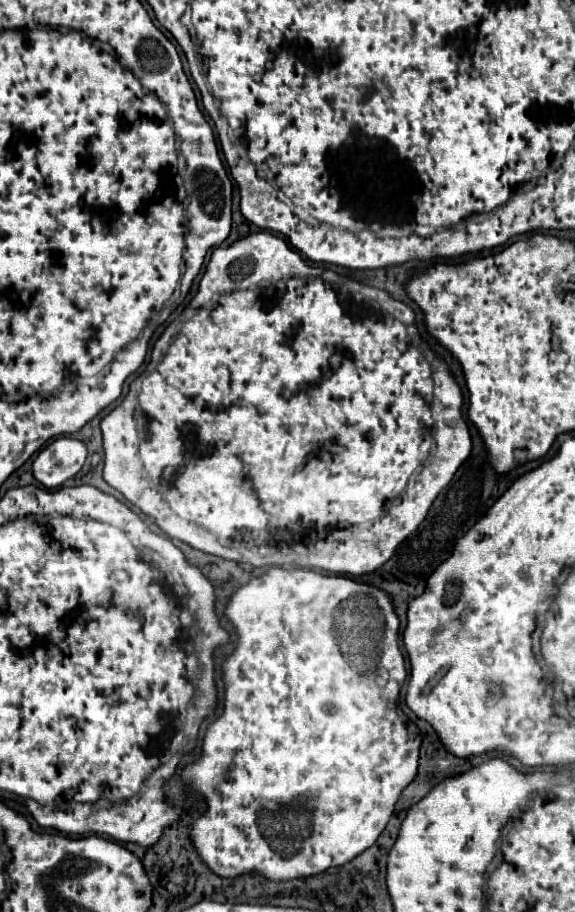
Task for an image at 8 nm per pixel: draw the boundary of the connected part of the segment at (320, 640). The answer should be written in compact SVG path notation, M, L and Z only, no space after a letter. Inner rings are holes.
M271 567L267 573L251 579L251 583L239 587L225 605L225 617L235 627L237 647L223 659L223 711L207 727L203 737L201 757L181 771L181 781L191 783L191 789L205 801L205 813L189 825L189 841L193 843L199 859L219 877L235 879L245 873L257 873L267 881L291 881L309 875L323 873L331 867L341 867L369 849L387 821L393 815L393 807L401 791L415 779L421 731L399 707L399 691L405 683L405 659L399 651L399 617L387 591L353 581L343 575L321 575L309 569L283 569ZM347 649L347 659L341 653Z

